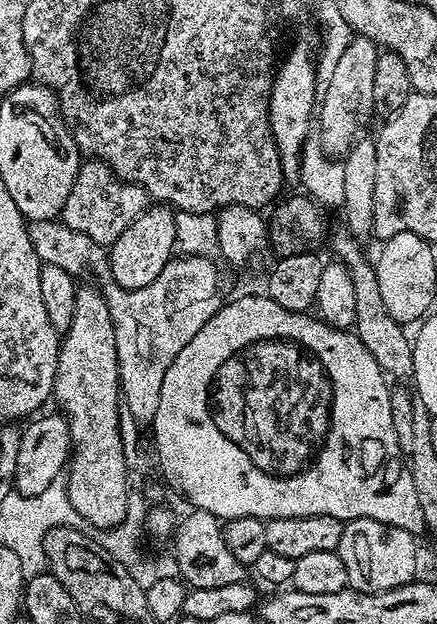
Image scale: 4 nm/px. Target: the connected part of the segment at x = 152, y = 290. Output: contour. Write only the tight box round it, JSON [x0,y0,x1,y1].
[104,255,223,425]

